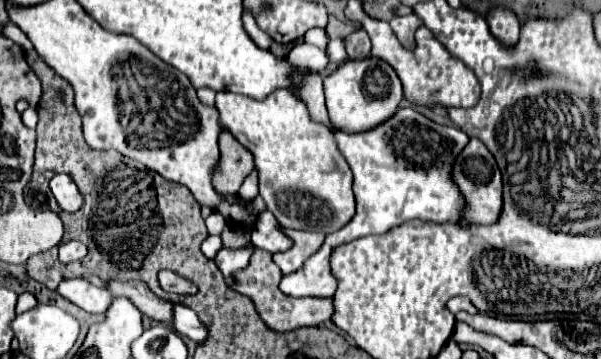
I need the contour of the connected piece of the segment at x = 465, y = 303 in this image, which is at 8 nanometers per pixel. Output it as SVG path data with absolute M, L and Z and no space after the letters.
M453 296L447 306L453 314L457 314L459 310L467 310L469 314L477 314L477 308L471 304L471 300L467 300L467 296Z

